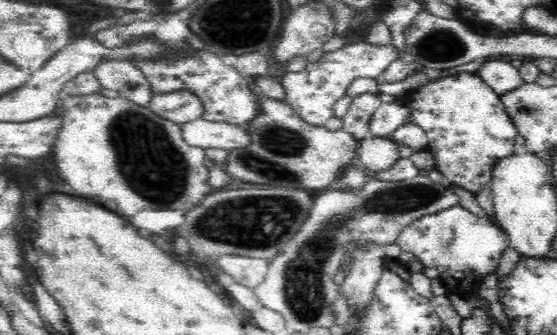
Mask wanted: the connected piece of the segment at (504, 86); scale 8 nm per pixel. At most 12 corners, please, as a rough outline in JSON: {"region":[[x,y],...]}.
{"region":[[494,58],[475,73],[500,95],[525,84],[517,65]]}

